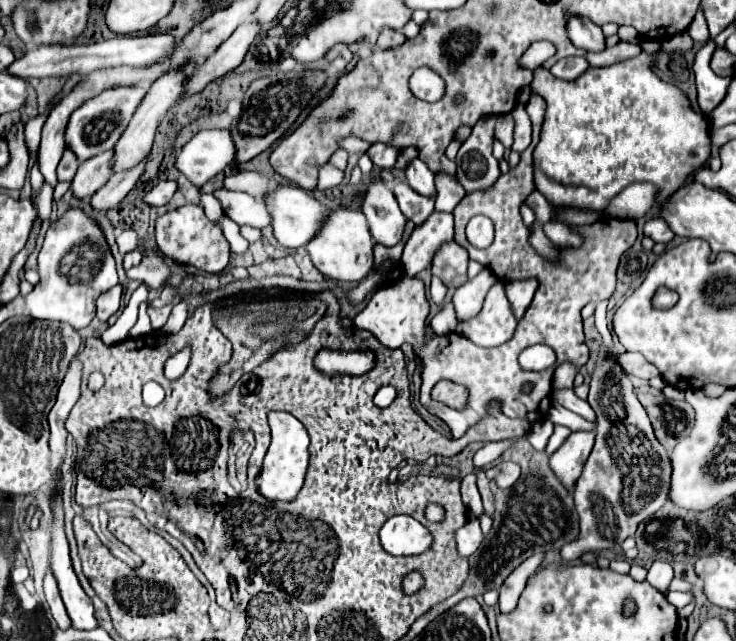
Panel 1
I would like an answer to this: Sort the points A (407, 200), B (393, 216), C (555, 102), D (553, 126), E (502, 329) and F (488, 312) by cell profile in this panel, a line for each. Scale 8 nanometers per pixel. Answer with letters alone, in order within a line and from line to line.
A
B
C D
E F

